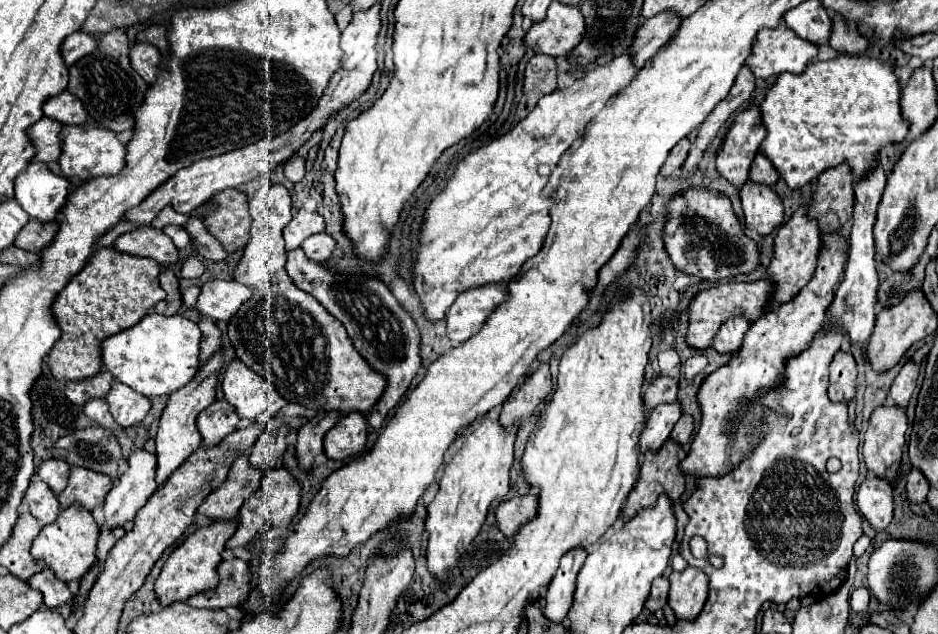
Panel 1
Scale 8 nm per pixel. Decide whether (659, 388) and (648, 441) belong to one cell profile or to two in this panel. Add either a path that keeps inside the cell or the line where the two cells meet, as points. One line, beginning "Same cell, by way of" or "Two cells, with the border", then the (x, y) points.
Two cells, with the border (650, 412), (652, 410), (655, 410), (655, 407), (657, 407), (657, 405), (673, 404), (673, 401), (676, 401), (677, 399)

